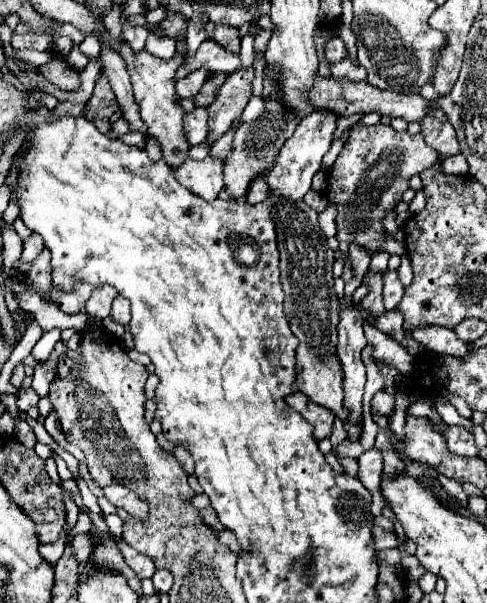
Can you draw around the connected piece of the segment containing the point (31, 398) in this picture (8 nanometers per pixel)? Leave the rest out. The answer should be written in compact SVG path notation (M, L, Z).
M32 388L20 389L19 396L16 400L16 405L19 411L27 411L32 406L36 406L39 401L39 396Z

